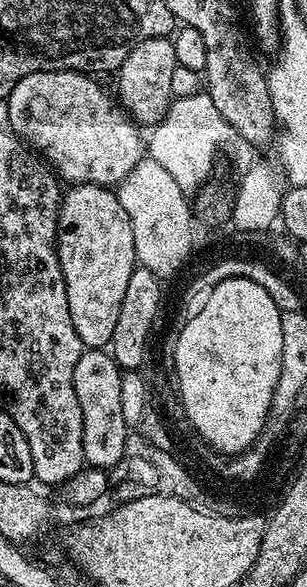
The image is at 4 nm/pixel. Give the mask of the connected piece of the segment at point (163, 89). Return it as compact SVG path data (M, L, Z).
M171 37L145 39L129 51L123 61L119 77L118 100L132 121L143 127L154 127L166 116L173 100L173 71L177 65L177 55L173 55Z

